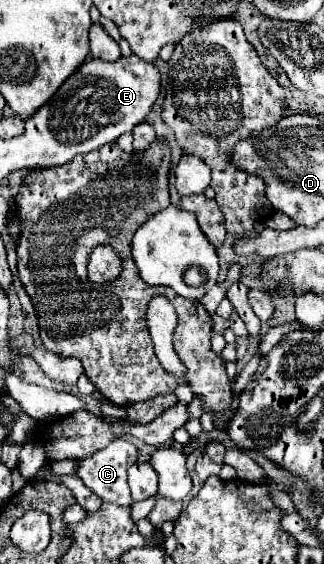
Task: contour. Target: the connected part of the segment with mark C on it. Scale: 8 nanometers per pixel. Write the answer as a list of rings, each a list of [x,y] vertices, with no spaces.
[[[114,439],[108,447],[80,461],[78,477],[104,503],[132,505],[128,491],[128,467],[138,461],[138,449],[122,439]]]

